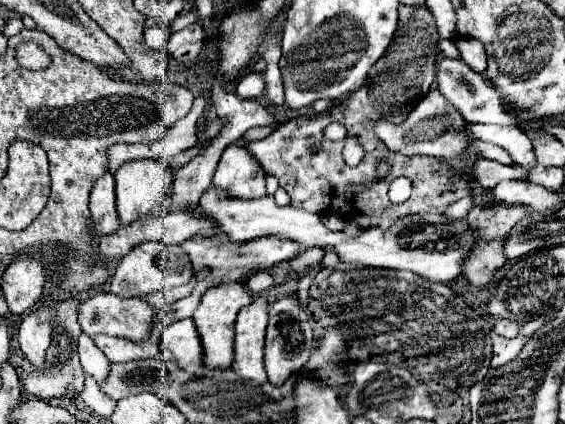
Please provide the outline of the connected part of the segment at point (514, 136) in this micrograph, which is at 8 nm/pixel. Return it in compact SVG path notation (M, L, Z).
M469 124L469 132L477 140L491 142L491 144L505 148L507 152L511 152L511 156L517 164L527 166L527 168L537 166L531 140L527 138L527 134L521 128L517 128L517 126L495 126L495 124Z

